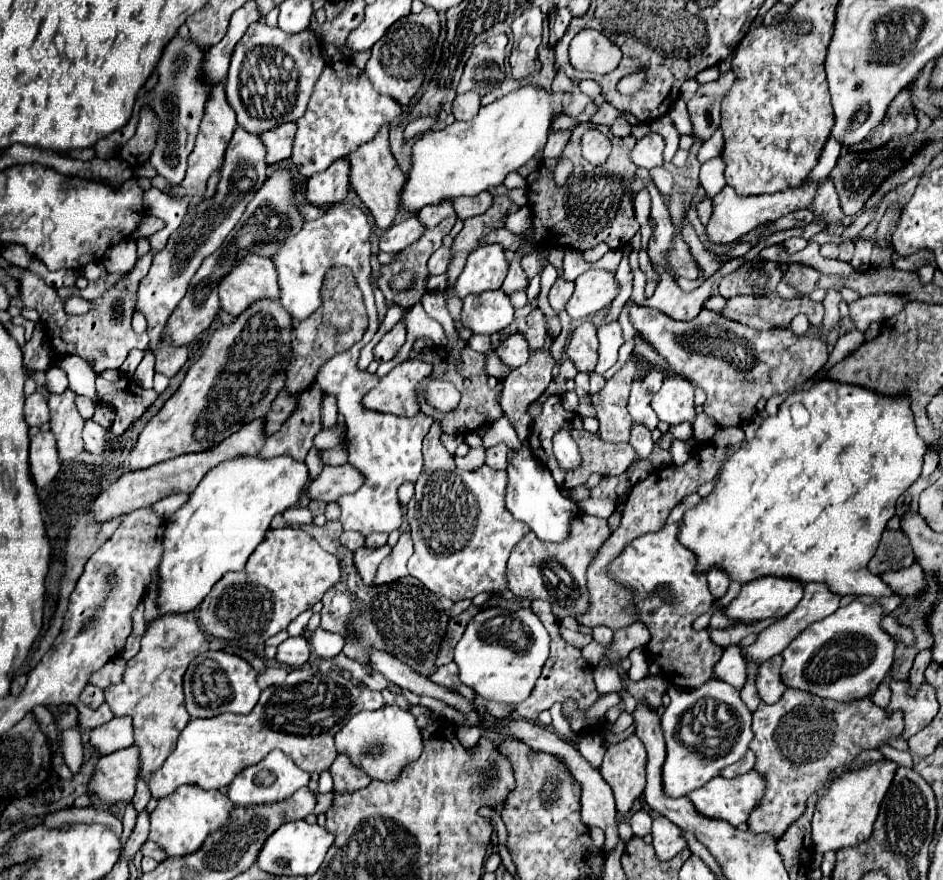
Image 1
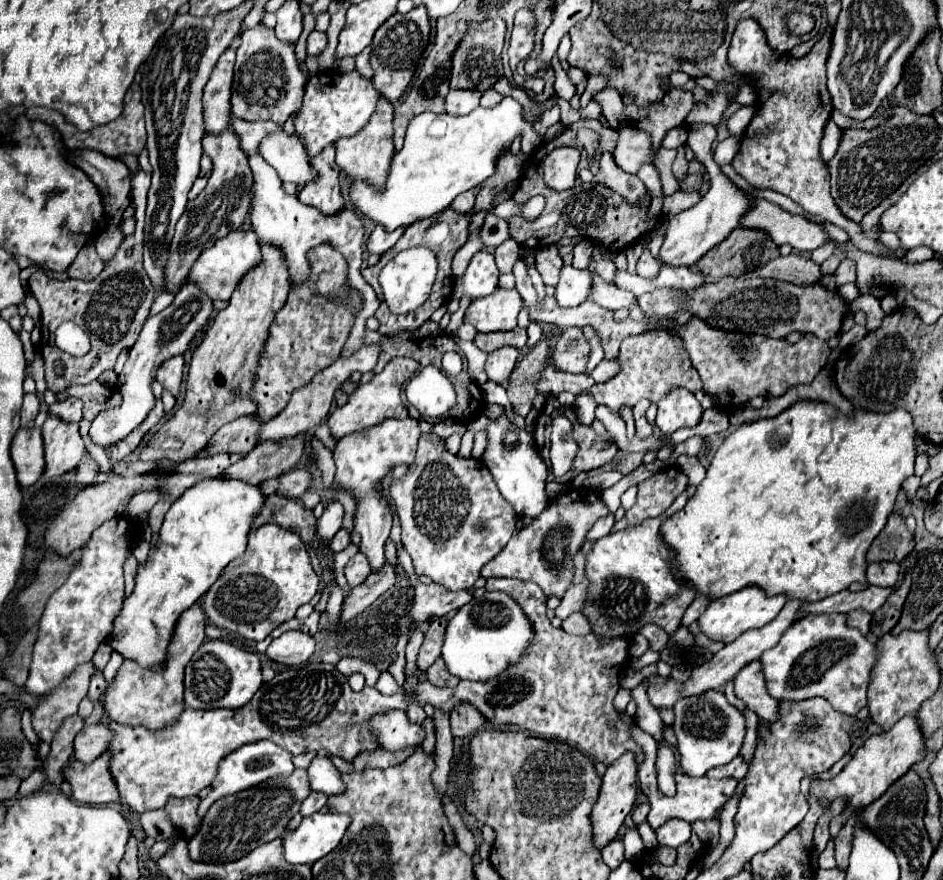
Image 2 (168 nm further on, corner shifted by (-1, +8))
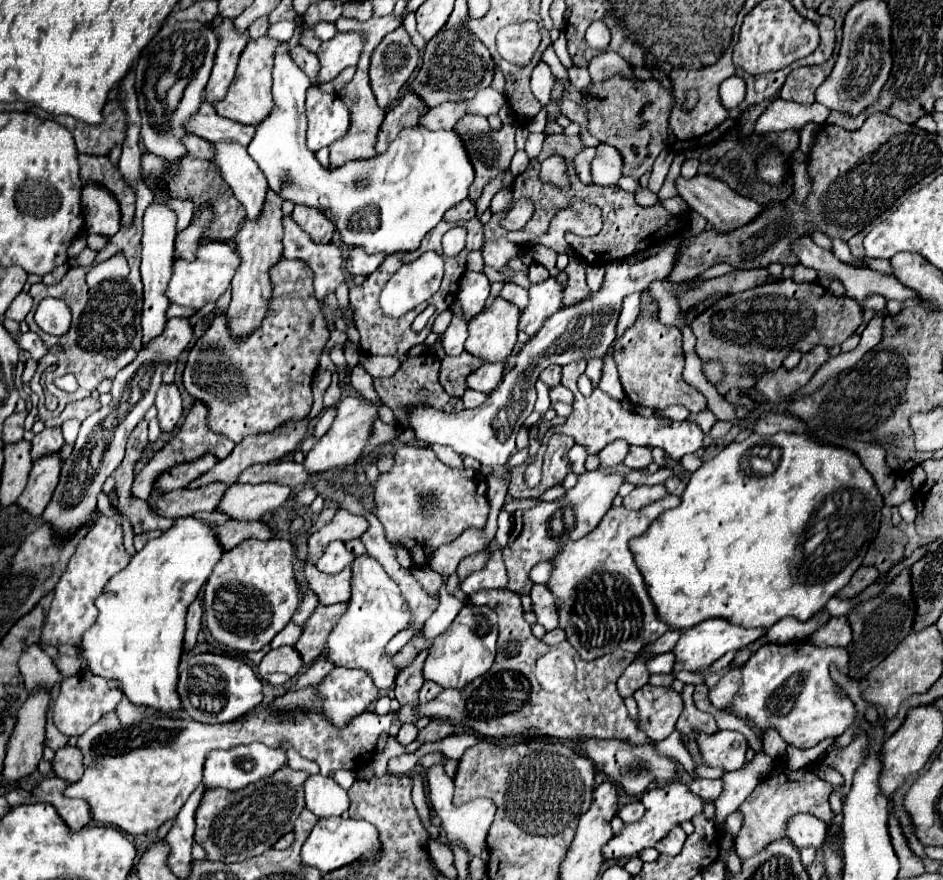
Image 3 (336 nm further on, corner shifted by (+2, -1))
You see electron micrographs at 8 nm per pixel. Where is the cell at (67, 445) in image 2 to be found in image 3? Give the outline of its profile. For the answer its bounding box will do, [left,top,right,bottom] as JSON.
[17,454,61,516]

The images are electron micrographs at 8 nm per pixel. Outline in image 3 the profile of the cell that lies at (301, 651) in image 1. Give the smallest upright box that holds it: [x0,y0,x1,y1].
[257,646,303,686]

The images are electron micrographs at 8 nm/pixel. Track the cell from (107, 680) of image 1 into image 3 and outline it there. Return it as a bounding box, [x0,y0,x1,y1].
[19,644,61,692]

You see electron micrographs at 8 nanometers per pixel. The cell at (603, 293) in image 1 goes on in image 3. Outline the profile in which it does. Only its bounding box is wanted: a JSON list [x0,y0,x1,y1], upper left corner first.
[519,278,563,336]

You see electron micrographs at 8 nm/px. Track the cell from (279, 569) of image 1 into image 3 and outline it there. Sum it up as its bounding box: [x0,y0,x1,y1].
[203,538,301,652]

